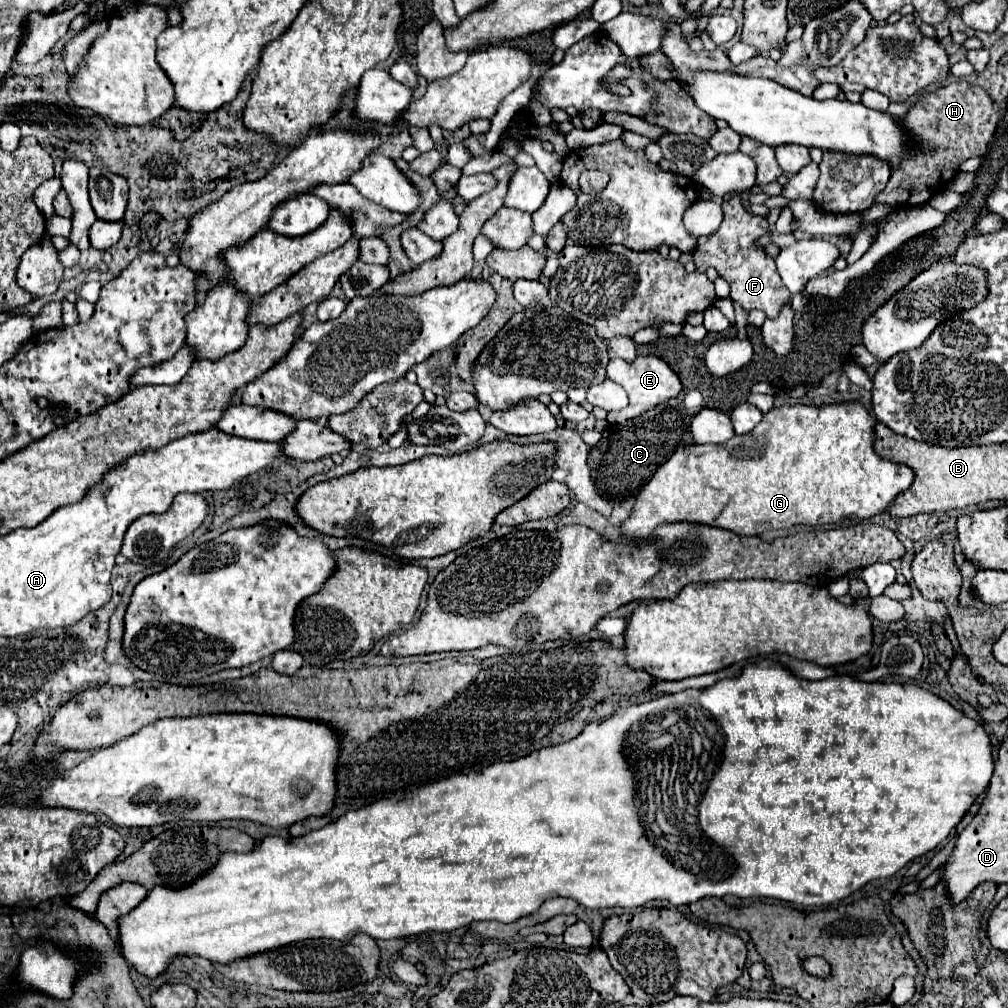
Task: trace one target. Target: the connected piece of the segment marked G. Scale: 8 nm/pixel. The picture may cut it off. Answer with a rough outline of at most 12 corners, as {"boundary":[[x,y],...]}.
{"boundary":[[861,402],[679,448],[621,532],[885,512],[915,474]]}

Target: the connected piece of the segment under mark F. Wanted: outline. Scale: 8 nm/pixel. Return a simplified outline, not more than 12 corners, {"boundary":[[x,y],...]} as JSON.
{"boundary":[[739,194],[697,240],[697,272],[715,266],[731,298],[767,318],[791,298],[753,240],[769,230]]}

